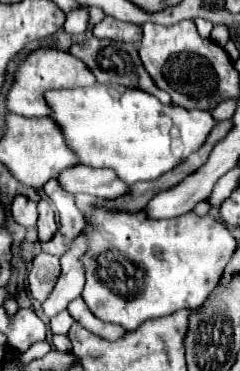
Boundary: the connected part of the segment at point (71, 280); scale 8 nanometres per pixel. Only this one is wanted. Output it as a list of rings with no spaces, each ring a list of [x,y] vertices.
[[[77,235],[77,239],[71,243],[69,251],[61,257],[61,275],[57,279],[57,285],[51,291],[51,295],[47,297],[47,301],[43,301],[43,313],[47,319],[53,319],[61,311],[65,311],[67,305],[81,295],[83,285],[85,285],[85,275],[83,275],[79,257],[85,251],[87,251],[85,237]]]

